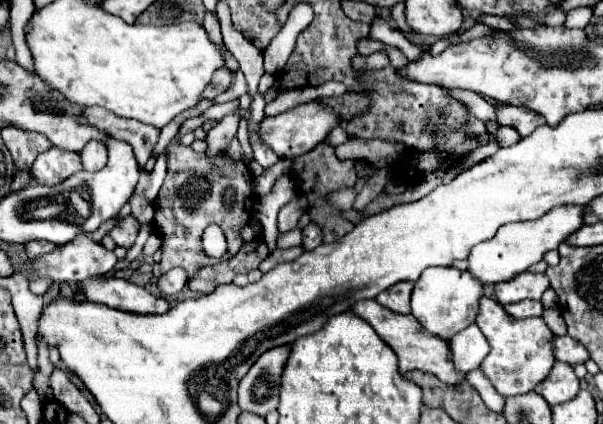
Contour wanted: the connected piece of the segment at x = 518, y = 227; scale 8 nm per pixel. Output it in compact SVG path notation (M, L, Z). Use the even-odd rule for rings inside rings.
M555 207L553 211L549 211L549 215L543 215L541 219L519 221L501 227L491 241L479 243L469 253L467 261L471 275L477 275L481 283L501 283L511 281L519 273L525 273L533 263L539 263L547 251L557 249L567 235L583 225L581 211L583 207Z

